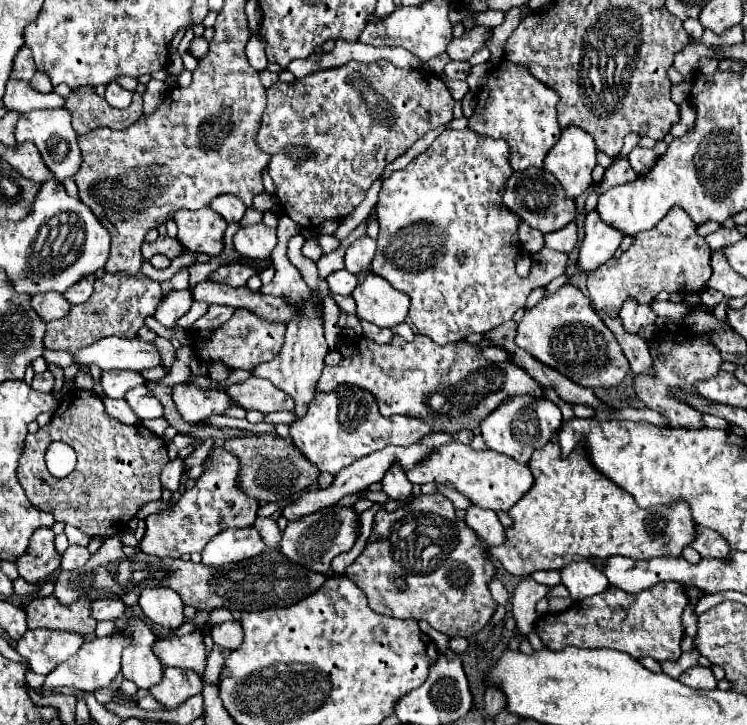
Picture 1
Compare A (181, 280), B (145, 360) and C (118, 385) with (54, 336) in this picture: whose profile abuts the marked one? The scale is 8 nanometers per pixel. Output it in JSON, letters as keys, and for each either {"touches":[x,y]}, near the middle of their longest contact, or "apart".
{"A":{"touches":[161,289]},"B":{"touches":[103,338]},"C":"apart"}

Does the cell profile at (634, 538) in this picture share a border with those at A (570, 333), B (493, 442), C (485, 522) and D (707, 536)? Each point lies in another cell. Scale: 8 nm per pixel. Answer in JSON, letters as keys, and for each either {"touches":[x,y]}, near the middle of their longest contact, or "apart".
{"A":"apart","B":{"touches":[535,450]},"C":{"touches":[499,544]},"D":{"touches":[695,536]}}

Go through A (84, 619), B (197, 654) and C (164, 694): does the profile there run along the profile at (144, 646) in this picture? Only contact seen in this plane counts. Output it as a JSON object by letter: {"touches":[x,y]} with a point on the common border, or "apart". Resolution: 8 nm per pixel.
{"A":"apart","B":{"touches":[155,654]},"C":{"touches":[160,681]}}

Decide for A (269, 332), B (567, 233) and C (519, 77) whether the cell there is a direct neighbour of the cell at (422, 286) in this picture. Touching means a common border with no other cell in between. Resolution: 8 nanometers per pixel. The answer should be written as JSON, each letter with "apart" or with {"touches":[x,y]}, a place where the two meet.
{"A":"apart","B":{"touches":[555,250]},"C":{"touches":[495,139]}}

